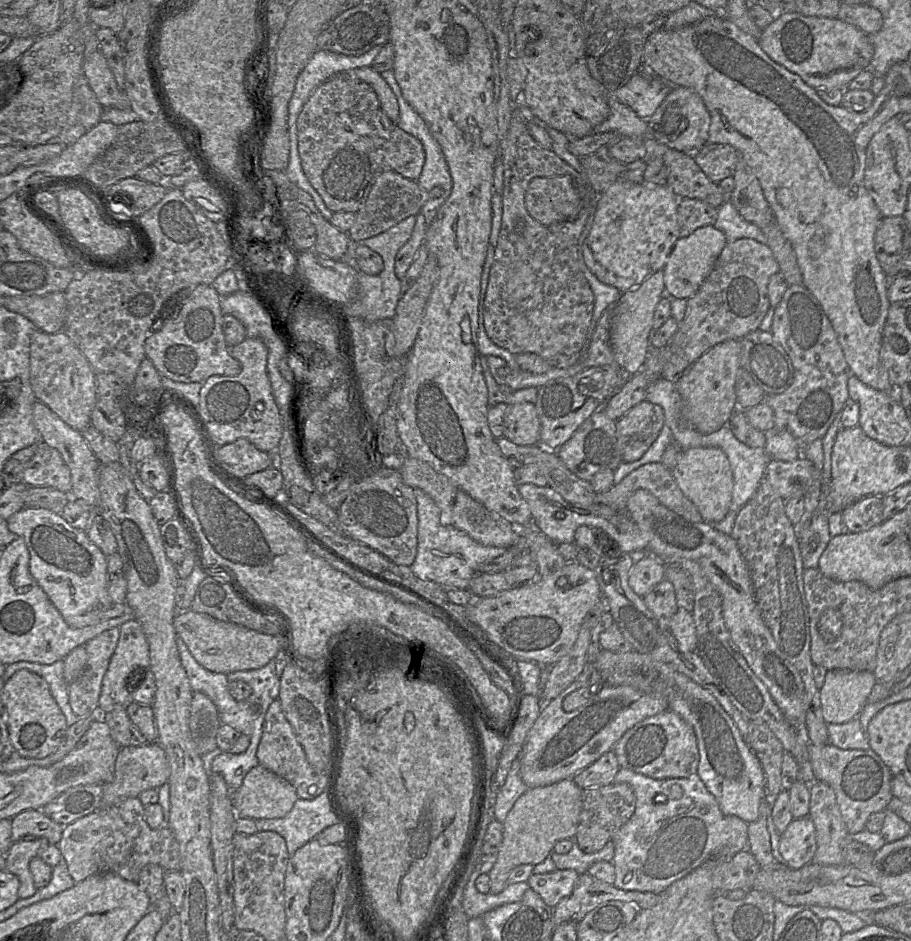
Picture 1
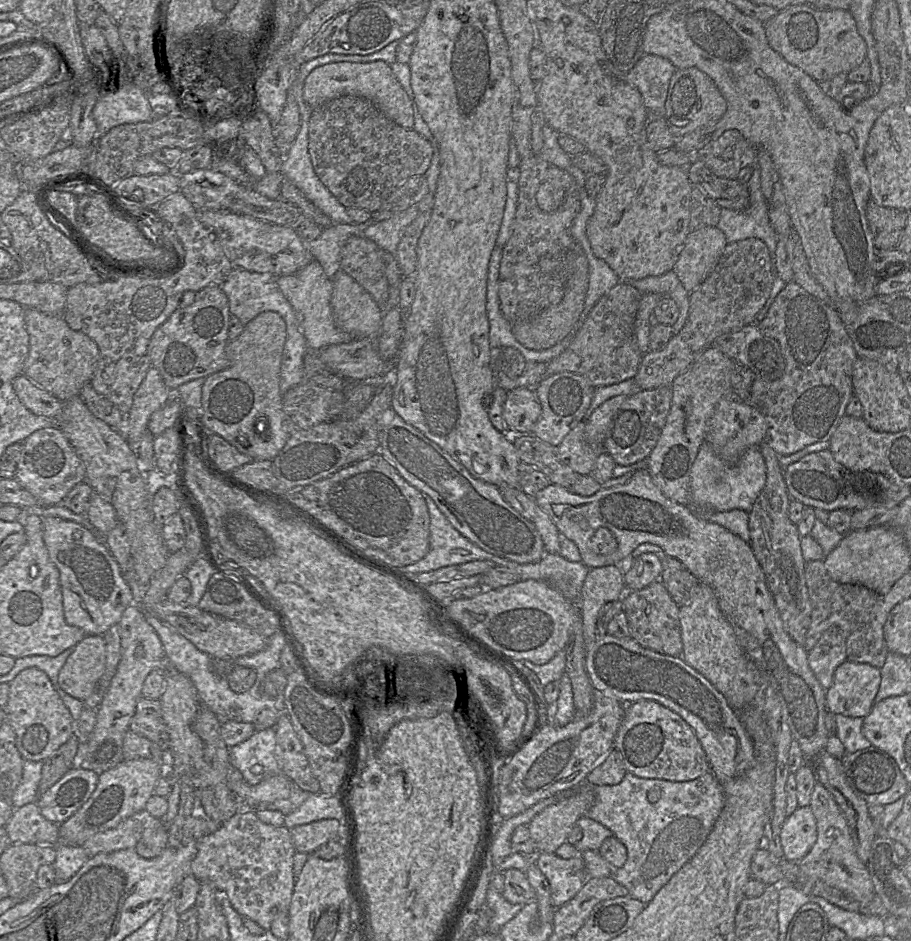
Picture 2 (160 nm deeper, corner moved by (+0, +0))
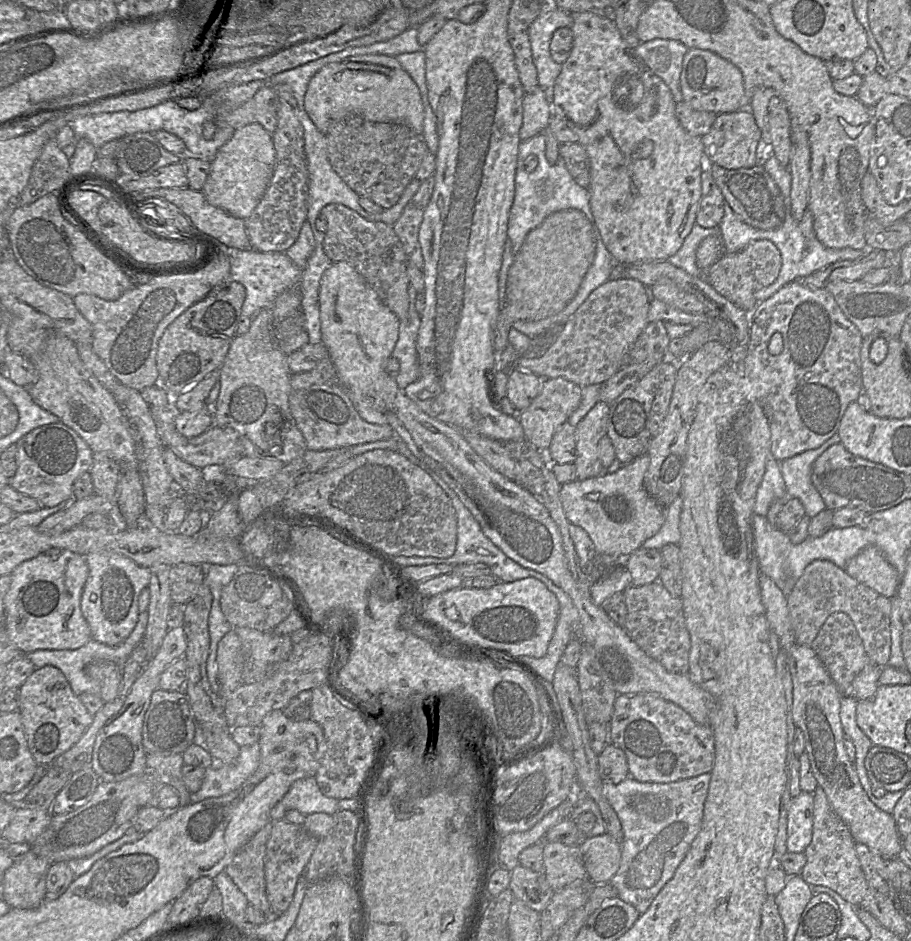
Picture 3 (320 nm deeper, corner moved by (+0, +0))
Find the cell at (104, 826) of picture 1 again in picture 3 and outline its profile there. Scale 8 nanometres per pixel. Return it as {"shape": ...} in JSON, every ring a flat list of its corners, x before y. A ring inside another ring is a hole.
{"shape":[[272,823,260,829,233,857,224,871,233,880,248,902,267,918,272,916,266,894,264,857]]}

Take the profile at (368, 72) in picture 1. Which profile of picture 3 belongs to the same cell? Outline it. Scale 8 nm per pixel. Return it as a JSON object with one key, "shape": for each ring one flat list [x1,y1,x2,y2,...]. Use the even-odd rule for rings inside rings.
{"shape":[[355,56,325,65,311,78,304,106,324,135,332,121,349,114,357,114,370,122,402,124,417,134,423,133,424,105,419,88,392,56]]}

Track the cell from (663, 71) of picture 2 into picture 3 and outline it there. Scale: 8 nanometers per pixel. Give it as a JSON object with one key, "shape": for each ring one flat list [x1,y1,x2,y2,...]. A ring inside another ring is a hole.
{"shape":[[678,40,640,42,635,55,669,87,675,103,683,100,680,88,682,64,688,48]]}

